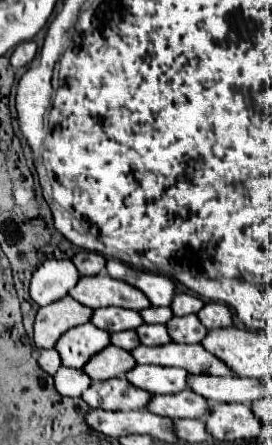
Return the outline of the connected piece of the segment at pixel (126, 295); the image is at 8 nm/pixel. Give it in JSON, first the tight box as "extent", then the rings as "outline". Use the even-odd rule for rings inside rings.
{"extent":[70,275,148,309],"outline":[[[96,275],[96,277],[82,277],[76,287],[72,287],[70,297],[74,297],[78,303],[100,309],[100,307],[124,307],[124,309],[148,309],[148,297],[142,295],[136,287],[116,281],[108,275]]]}

